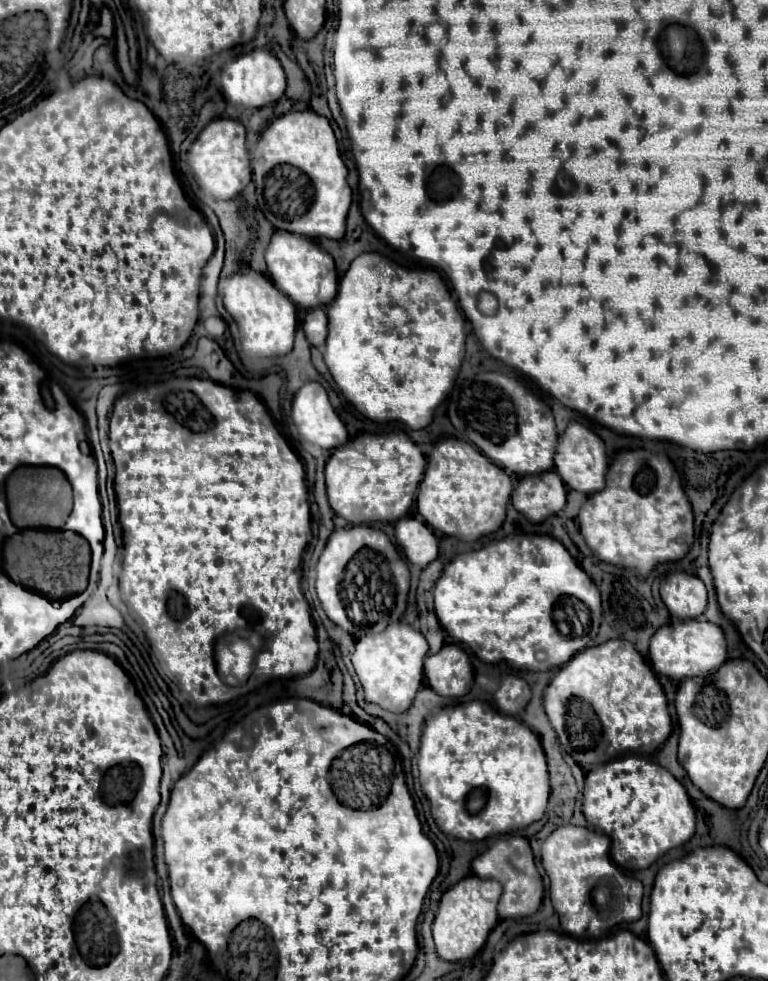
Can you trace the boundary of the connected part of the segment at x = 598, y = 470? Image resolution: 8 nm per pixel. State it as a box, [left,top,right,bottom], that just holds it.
[555,422,607,494]

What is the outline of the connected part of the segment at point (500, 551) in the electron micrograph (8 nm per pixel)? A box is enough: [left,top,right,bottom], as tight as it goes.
[433,534,601,672]

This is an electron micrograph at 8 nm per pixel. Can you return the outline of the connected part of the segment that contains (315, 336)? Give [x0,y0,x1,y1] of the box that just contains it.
[303,308,327,348]

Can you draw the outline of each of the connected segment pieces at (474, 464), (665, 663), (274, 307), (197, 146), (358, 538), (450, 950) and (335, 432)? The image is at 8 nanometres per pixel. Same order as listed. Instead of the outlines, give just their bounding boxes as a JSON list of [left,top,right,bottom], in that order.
[[417,438,511,540],[649,618,727,680],[223,272,297,358],[187,118,251,200],[315,526,409,634],[433,876,501,962],[291,382,347,450]]

